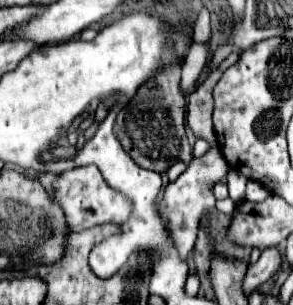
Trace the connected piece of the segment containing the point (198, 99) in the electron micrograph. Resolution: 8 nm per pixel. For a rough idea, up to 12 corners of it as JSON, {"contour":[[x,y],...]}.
{"contour":[[213,71],[189,95],[187,123],[195,135],[215,141],[211,91],[221,73]]}

